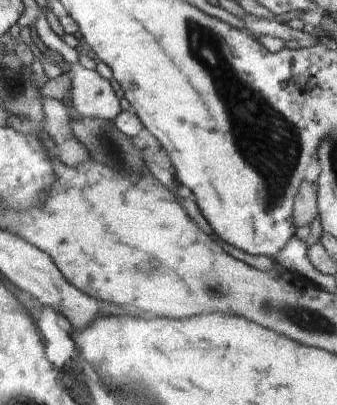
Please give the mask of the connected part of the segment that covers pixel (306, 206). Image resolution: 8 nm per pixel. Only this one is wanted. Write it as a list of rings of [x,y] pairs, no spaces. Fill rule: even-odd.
[[[318,161],[311,162],[304,173],[303,181],[296,191],[293,202],[293,221],[296,227],[311,224],[318,215],[317,210],[317,186],[316,179],[319,177]]]

